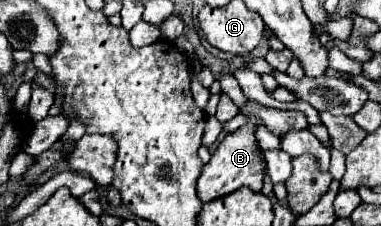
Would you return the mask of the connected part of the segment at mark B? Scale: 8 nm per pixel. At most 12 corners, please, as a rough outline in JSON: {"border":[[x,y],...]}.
{"border":[[257,127],[229,133],[197,179],[199,199],[263,189]]}

